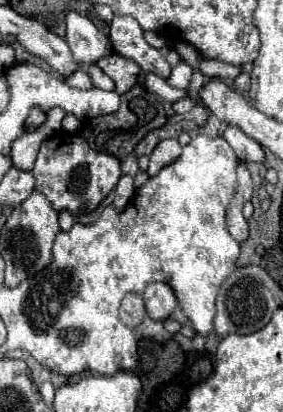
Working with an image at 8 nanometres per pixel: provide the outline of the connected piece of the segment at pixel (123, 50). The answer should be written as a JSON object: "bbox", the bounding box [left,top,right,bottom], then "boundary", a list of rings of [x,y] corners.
{"bbox":[111,16,171,78],"boundary":[[[115,16],[111,22],[111,44],[117,54],[133,60],[139,68],[147,74],[153,72],[161,78],[171,76],[171,66],[161,54],[161,50],[149,46],[143,38],[143,30],[135,18],[129,16]]]}

